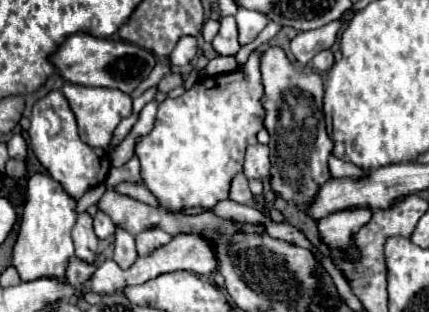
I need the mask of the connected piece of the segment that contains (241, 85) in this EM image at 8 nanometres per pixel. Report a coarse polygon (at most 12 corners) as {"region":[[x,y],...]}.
{"region":[[256,50],[136,142],[164,208],[228,198],[264,128]]}

